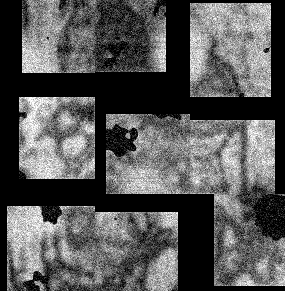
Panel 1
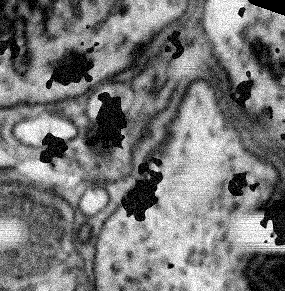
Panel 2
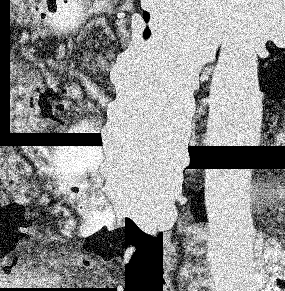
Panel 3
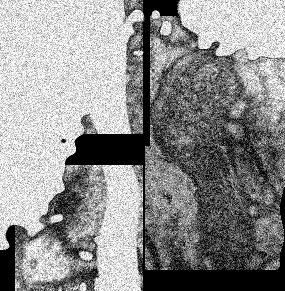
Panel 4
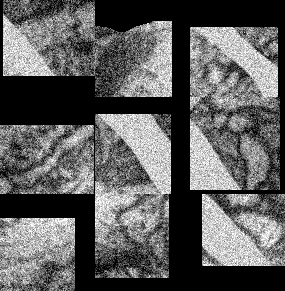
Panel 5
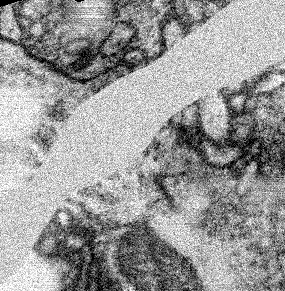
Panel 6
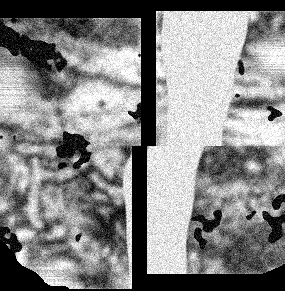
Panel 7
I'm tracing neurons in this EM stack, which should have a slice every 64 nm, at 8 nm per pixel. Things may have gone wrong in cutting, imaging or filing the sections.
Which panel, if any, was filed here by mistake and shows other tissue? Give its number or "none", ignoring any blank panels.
2

